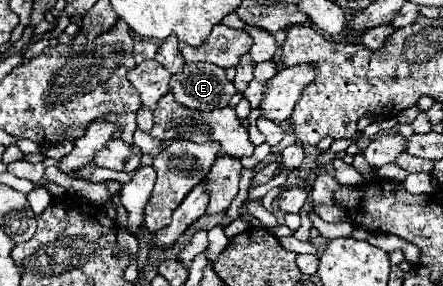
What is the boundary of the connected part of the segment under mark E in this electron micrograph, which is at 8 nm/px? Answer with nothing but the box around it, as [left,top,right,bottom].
[169,64,235,110]

